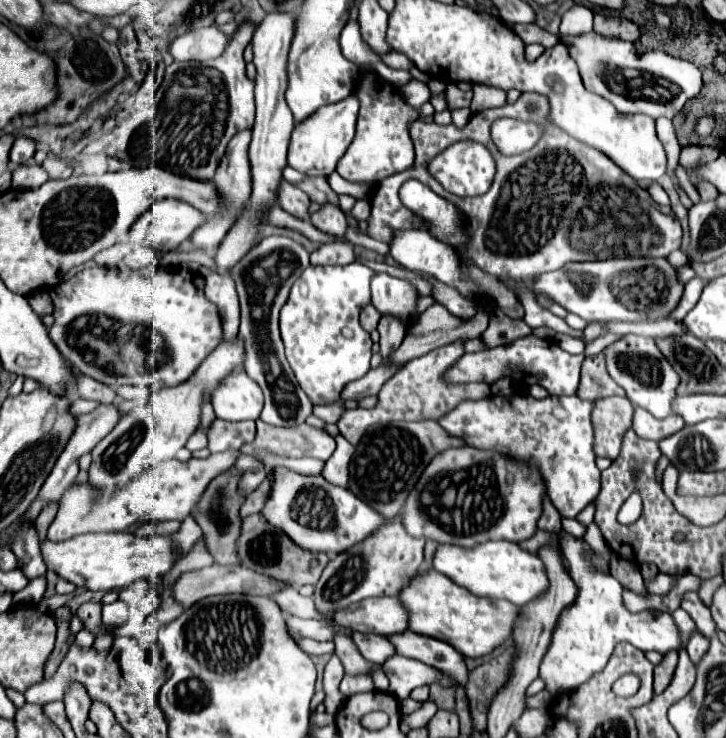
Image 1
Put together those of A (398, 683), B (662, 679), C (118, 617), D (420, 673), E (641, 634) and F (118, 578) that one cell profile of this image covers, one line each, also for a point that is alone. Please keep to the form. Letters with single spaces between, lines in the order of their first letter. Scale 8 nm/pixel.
A D
B
C
E
F

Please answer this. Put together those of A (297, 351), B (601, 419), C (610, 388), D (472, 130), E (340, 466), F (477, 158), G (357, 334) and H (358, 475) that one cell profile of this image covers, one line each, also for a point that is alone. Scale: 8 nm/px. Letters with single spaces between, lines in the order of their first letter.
A G
B
C
D
E
F
H

